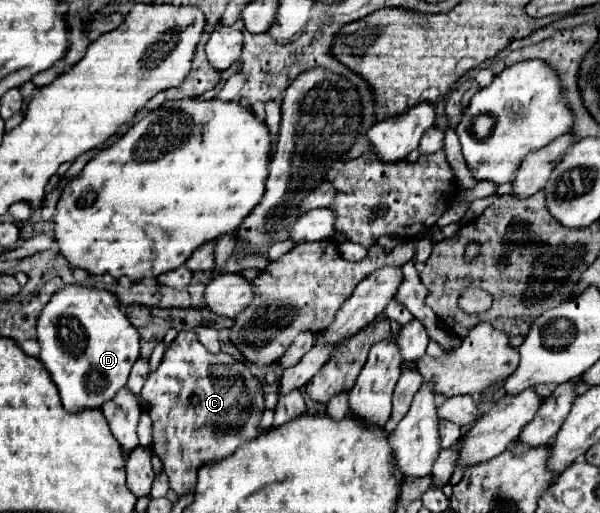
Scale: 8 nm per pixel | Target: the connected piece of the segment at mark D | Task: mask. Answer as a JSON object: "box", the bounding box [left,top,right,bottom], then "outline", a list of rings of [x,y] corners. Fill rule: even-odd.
{"box":[38,284,140,412],"outline":[[[74,284],[64,286],[44,306],[38,320],[38,342],[42,346],[40,360],[58,386],[62,406],[68,412],[102,408],[102,404],[112,400],[112,396],[116,396],[116,392],[126,384],[130,368],[140,356],[140,336],[136,328],[126,320],[124,308],[118,304],[116,296],[106,290],[94,290]]]}

